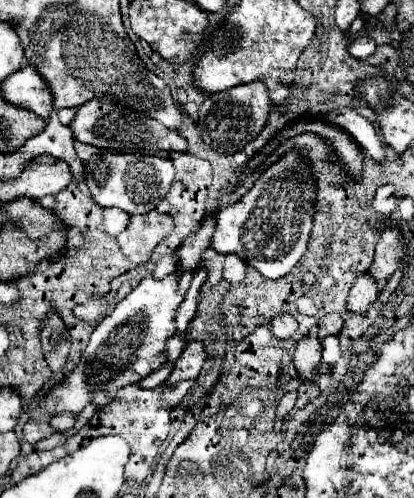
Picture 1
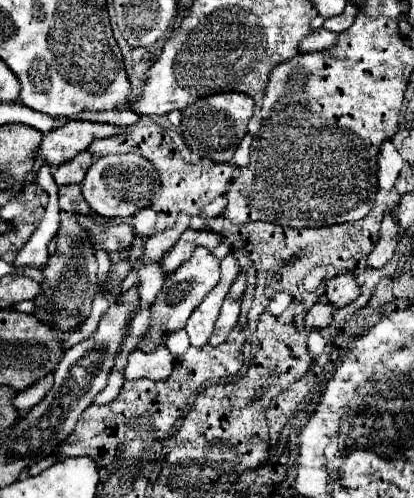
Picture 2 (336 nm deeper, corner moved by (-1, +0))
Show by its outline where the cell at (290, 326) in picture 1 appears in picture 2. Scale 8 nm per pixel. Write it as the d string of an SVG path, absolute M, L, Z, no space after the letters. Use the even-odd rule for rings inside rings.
M276 293L272 299L270 299L270 305L268 305L268 311L272 315L280 315L284 313L292 303L292 295L290 293Z

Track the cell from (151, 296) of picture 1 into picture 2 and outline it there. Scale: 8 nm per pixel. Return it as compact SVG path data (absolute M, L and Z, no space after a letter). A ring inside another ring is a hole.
M194 247L194 253L188 261L184 261L170 277L166 277L164 287L156 299L154 305L150 305L152 311L152 325L148 335L142 339L140 349L142 351L154 351L158 345L164 345L164 337L170 331L178 331L186 325L190 313L204 301L208 291L212 291L220 281L220 261L214 253L210 253L206 247Z

